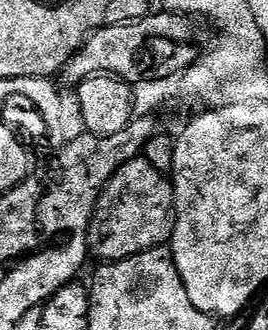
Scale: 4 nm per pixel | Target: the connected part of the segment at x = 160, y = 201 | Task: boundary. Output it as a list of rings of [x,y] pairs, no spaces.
[[[144,158],[121,164],[116,174],[104,186],[94,217],[90,220],[90,233],[86,247],[95,261],[126,259],[140,251],[165,245],[174,234],[174,186],[156,166]]]

